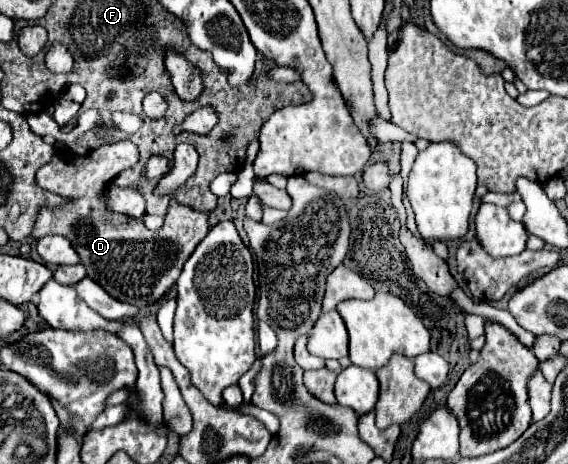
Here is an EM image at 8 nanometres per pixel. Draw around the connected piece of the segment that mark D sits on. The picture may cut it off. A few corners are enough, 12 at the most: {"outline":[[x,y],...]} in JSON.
{"outline":[[129,140],[55,152],[33,238],[61,234],[105,292],[145,310],[209,232],[171,200],[159,230],[111,212],[107,184],[139,160]]}

